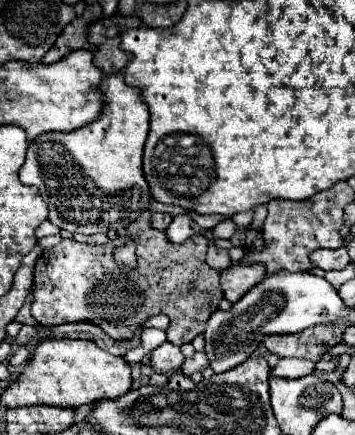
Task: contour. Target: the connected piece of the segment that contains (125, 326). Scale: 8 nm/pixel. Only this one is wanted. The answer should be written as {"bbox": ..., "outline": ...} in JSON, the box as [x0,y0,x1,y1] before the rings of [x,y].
{"bbox":[32,211,224,345],"outline":[[[146,211],[128,225],[126,237],[136,237],[136,271],[124,271],[114,261],[112,251],[120,245],[120,239],[112,239],[106,245],[62,239],[58,245],[44,251],[34,267],[32,317],[44,327],[92,321],[102,325],[102,331],[112,339],[128,341],[148,317],[164,313],[170,317],[170,327],[166,329],[170,343],[184,345],[196,335],[202,335],[208,317],[218,309],[224,297],[218,271],[210,269],[204,261],[208,239],[190,237],[180,245],[172,245],[162,231],[148,229]]]}

